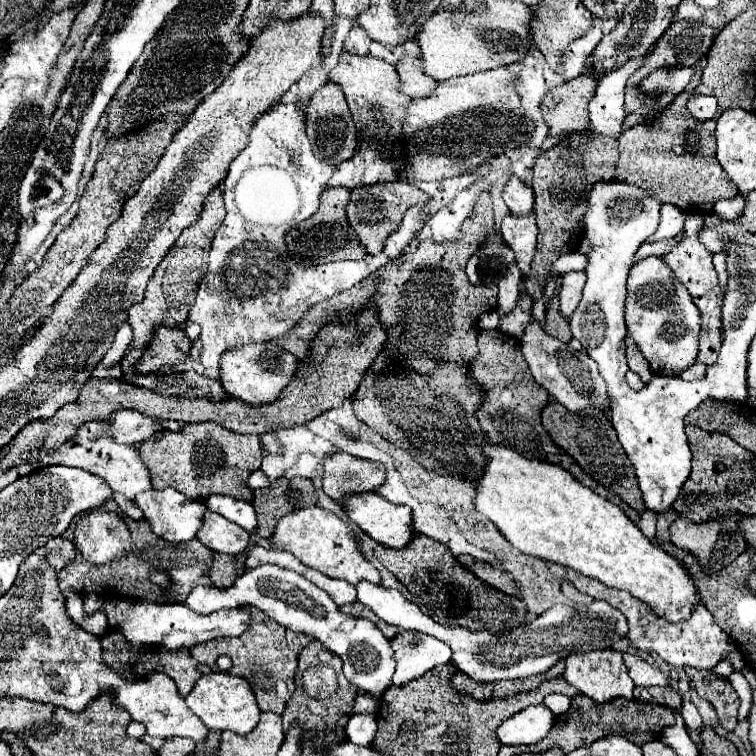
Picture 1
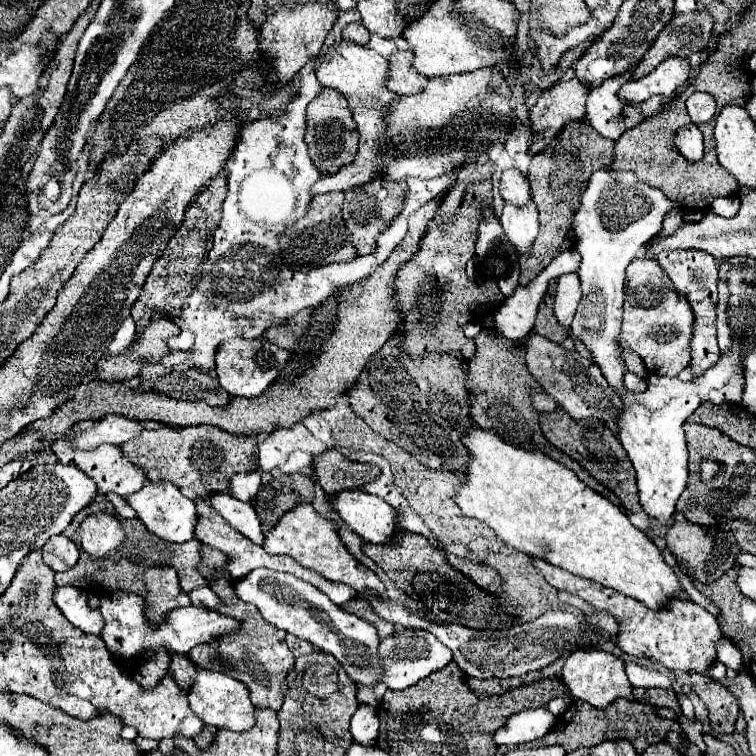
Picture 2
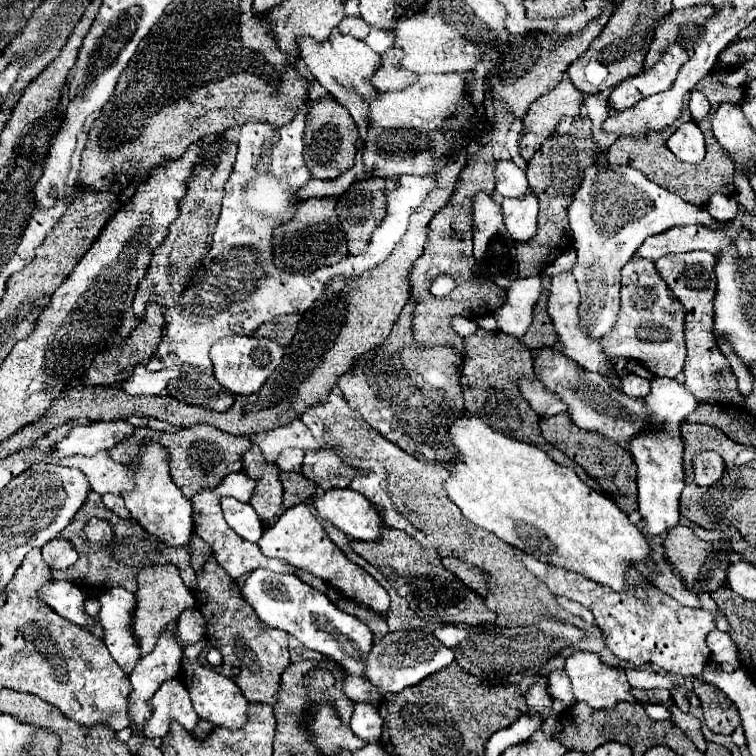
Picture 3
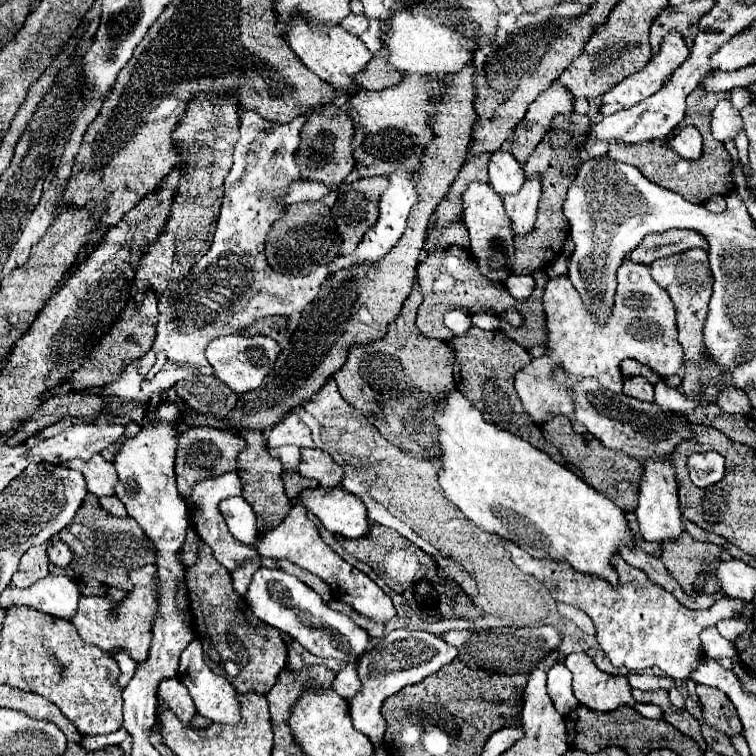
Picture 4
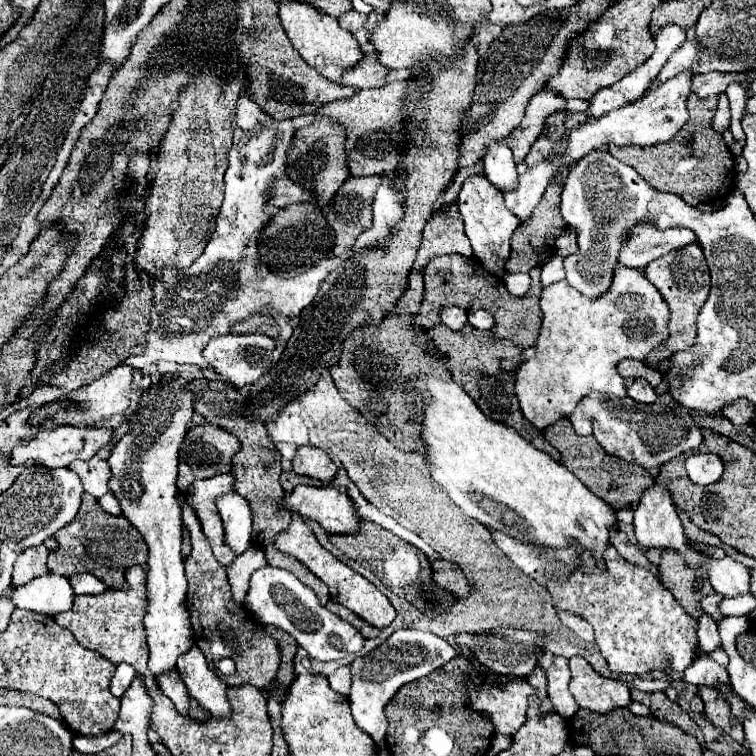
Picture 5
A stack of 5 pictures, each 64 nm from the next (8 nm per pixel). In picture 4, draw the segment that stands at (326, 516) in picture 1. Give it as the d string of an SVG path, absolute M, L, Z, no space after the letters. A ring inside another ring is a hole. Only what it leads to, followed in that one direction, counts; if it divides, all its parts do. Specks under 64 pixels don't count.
M298 504L292 506L290 514L284 518L284 522L278 528L268 532L268 536L258 538L256 548L266 558L288 558L290 562L320 576L330 586L334 598L346 602L356 612L364 614L366 618L370 618L374 622L386 624L396 614L390 596L386 596L366 574L362 574L360 570L356 570L348 562L344 562L336 552L332 552L332 548L326 546L324 540L320 538L314 522L308 518L308 512L304 512L304 508L300 508Z

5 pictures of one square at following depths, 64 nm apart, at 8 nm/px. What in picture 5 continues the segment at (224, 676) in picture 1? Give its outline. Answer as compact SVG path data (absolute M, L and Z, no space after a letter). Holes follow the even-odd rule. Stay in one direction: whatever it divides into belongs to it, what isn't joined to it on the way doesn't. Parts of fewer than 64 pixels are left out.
M192 646L184 656L180 656L180 660L176 662L176 668L190 696L194 696L208 714L214 714L220 718L230 716L226 684L208 668L200 648Z

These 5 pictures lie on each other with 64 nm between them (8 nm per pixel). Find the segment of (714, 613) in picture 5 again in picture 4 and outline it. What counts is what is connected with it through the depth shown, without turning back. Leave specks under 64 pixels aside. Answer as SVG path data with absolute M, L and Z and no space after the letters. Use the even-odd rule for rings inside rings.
M704 594L704 596L686 596L682 600L682 604L688 606L688 608L696 608L696 610L708 610L714 604L714 598L708 596L708 594Z

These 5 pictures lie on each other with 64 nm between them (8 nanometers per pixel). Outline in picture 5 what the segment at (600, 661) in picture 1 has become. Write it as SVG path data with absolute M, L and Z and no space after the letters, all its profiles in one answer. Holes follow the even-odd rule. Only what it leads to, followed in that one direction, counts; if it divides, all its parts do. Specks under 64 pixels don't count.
M584 658L570 660L572 680L568 684L578 708L586 708L598 714L608 714L614 708L628 706L632 702L630 688L622 680L610 680L592 670Z

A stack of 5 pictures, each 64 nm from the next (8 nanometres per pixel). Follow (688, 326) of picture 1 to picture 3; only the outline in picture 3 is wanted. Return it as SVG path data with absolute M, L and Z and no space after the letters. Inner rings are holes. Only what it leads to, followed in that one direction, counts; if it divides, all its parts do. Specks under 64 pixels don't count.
M632 258L624 270L622 270L622 288L620 288L620 312L618 312L618 320L614 324L614 328L602 336L600 340L592 340L588 336L588 332L584 332L578 326L580 314L578 314L578 306L580 306L580 295L576 288L576 280L570 272L560 272L552 276L552 286L548 290L548 314L552 318L554 330L558 334L558 344L560 344L560 352L574 360L578 364L578 368L588 370L588 372L598 372L600 376L608 378L610 386L620 389L621 380L616 374L616 362L620 358L624 360L640 360L640 364L644 364L644 368L648 368L652 374L656 376L666 376L666 378L676 378L676 374L682 372L684 368L684 358L686 358L686 348L684 348L684 310L680 308L680 302L676 298L670 296L668 286L664 284L664 280L660 280L660 274L656 272L654 262L650 260L640 260L640 258Z

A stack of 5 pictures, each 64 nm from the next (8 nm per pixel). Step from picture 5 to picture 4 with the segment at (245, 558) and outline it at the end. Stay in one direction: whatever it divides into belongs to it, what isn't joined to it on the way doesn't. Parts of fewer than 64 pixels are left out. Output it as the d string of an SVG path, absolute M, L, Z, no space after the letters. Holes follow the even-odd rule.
M244 560L236 570L230 572L230 576L232 576L232 586L234 586L234 590L236 590L240 596L246 594L248 584L250 584L250 578L252 578L252 574L254 574L260 566L262 566L262 564L260 564L258 560Z

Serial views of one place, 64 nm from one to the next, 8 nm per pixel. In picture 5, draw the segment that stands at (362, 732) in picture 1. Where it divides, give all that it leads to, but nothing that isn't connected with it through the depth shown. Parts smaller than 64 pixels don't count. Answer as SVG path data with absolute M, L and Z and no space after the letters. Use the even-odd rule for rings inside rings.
M396 630L388 642L380 644L376 650L368 652L366 656L354 658L350 664L352 672L352 688L348 694L350 708L354 722L372 736L378 748L386 746L386 728L388 728L388 718L384 716L384 706L392 700L392 696L404 686L406 682L414 682L418 678L428 676L436 668L444 666L448 660L456 656L456 648L452 648L444 638L430 634L430 632L420 632L420 630Z

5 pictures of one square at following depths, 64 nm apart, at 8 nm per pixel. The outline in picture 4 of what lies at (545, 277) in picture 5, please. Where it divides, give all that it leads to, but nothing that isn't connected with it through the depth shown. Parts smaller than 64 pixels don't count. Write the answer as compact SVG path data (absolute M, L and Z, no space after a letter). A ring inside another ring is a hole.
M558 256L558 258L546 268L546 272L548 272L548 280L554 278L554 276L564 276L566 270L568 270L568 260L566 260L564 256Z

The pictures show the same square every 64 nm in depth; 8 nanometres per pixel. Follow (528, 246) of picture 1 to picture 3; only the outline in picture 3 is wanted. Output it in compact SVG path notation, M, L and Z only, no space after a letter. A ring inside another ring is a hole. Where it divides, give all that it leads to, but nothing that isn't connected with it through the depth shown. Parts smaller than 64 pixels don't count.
M532 188L522 198L504 198L502 210L506 228L516 242L526 242L536 234L538 198Z

